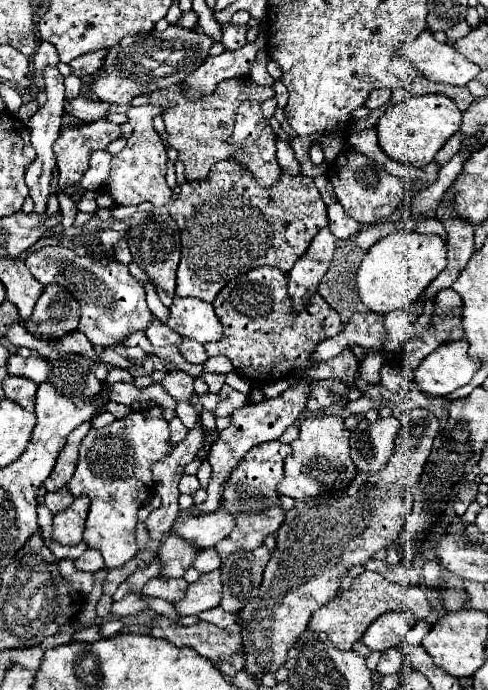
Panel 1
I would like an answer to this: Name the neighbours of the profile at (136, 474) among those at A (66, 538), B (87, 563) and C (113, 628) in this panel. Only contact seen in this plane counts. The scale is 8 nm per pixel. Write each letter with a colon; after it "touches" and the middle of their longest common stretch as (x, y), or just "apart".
A: touches (87, 513)
B: touches (99, 552)
C: apart

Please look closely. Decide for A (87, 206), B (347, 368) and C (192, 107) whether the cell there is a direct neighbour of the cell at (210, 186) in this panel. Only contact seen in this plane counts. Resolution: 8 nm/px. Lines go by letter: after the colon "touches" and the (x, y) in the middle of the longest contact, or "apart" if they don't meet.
A: apart
B: touches (246, 272)
C: touches (209, 171)

